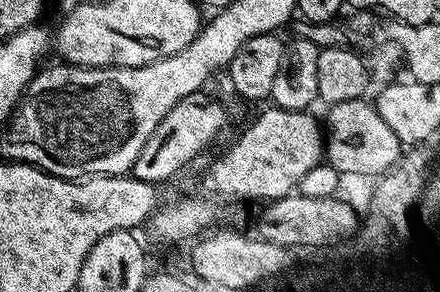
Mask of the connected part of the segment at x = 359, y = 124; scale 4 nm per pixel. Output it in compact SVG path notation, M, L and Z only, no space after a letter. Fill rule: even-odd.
M366 98L341 101L332 106L325 119L325 159L340 174L363 173L376 177L391 170L400 160L401 144L399 138L381 121L374 102Z

